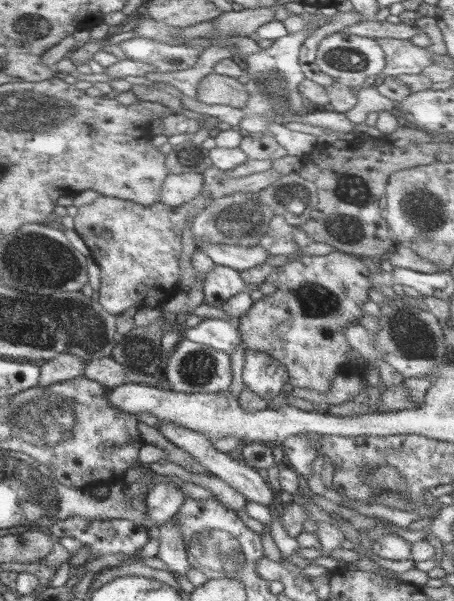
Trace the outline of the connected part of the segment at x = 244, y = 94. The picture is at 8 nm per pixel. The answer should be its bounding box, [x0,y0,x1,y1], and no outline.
[196,73,249,109]

